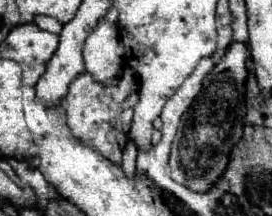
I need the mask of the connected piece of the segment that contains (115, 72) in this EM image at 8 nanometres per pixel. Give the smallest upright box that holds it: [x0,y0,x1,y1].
[83,18,126,85]

